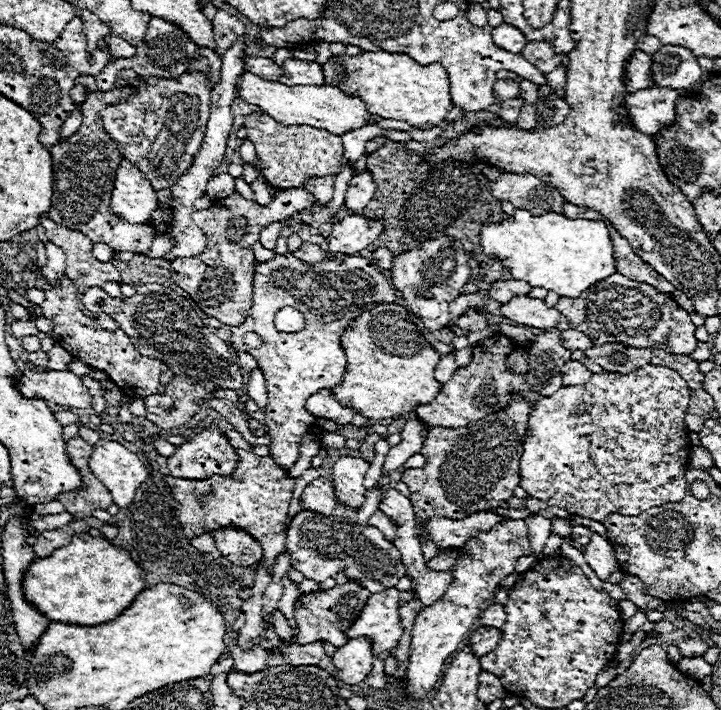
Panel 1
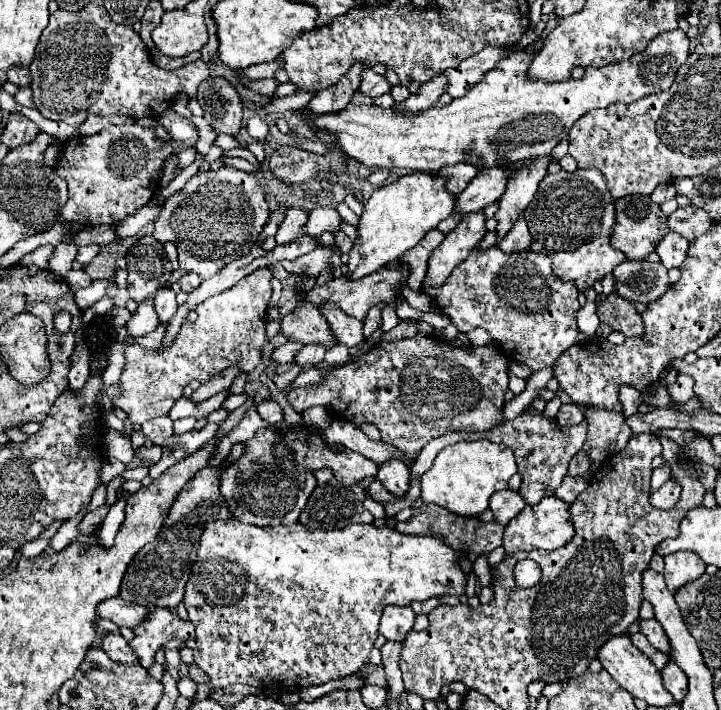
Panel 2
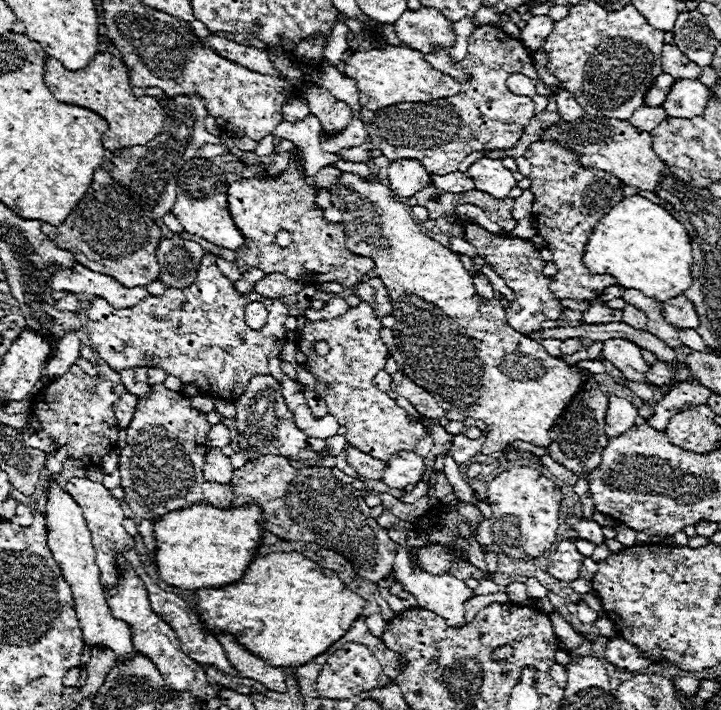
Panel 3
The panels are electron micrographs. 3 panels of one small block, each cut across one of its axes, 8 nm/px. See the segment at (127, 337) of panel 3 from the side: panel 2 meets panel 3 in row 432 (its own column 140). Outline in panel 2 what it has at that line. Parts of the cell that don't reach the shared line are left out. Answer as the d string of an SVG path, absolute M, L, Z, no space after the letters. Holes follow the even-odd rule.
M146 300L144 304L140 304L138 312L130 318L130 322L126 326L130 330L130 336L134 336L134 338L154 332L158 328L158 316L152 306L152 300Z

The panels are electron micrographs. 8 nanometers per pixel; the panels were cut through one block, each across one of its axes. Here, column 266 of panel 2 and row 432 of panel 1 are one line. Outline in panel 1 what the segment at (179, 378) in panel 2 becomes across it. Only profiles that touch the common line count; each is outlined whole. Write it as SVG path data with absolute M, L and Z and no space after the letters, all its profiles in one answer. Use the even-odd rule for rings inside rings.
M288 252L274 256L268 262L256 260L254 266L254 302L244 324L230 328L230 344L240 352L252 354L266 378L268 406L264 408L264 416L266 424L270 426L268 434L272 438L270 456L274 462L278 462L278 466L288 470L298 460L302 434L308 434L314 428L320 432L338 432L338 424L306 412L304 402L316 390L332 388L342 382L342 374L346 370L346 358L340 346L342 332L364 310L386 302L396 304L400 294L394 284L390 284L390 280L376 270L378 266L362 256L324 258L322 262L308 264ZM284 306L292 306L304 314L304 330L294 334L276 330L274 314ZM246 332L260 334L264 344L258 350L248 348L242 342Z

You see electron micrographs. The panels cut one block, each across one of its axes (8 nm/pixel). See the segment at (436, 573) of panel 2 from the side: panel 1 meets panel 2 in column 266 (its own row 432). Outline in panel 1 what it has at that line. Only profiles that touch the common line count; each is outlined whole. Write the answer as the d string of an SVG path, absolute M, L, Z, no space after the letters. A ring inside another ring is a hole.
M644 366L630 374L594 374L584 386L562 386L552 396L540 398L528 420L524 452L520 458L520 486L528 496L548 506L564 508L568 514L602 522L610 514L638 516L654 506L680 502L686 492L686 470L690 466L690 440L684 424L690 390L670 368Z

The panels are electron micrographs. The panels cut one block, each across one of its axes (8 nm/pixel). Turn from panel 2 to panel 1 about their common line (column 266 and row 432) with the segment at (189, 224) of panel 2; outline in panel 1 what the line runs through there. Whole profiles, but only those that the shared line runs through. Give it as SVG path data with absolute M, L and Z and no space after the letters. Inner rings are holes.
M208 428L202 434L188 438L184 444L176 448L176 454L168 458L168 470L174 478L188 478L188 480L202 480L210 478L212 474L230 476L232 470L238 464L238 456L234 454L230 442L224 438L224 434L218 428Z

